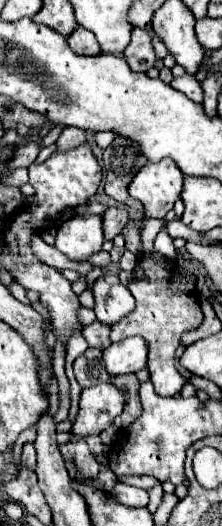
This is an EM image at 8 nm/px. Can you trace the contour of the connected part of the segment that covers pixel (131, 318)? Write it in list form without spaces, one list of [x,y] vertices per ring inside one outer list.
[[[141,254],[139,264],[133,270],[129,292],[133,294],[137,306],[111,326],[111,340],[119,340],[121,336],[143,336],[149,344],[147,370],[151,374],[155,392],[165,398],[179,396],[187,380],[175,368],[175,350],[181,346],[181,336],[199,328],[203,322],[203,312],[199,308],[199,300],[195,298],[195,284],[187,280],[173,262],[159,264],[155,258]]]

